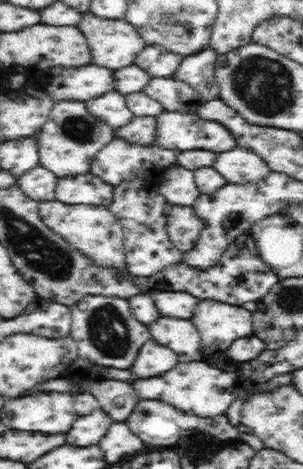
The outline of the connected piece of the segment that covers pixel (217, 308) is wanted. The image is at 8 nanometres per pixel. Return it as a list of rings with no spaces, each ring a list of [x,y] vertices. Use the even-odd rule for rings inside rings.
[[[202,300],[196,307],[194,323],[198,325],[204,341],[205,353],[226,353],[230,345],[240,337],[253,335],[254,316],[244,306]]]

